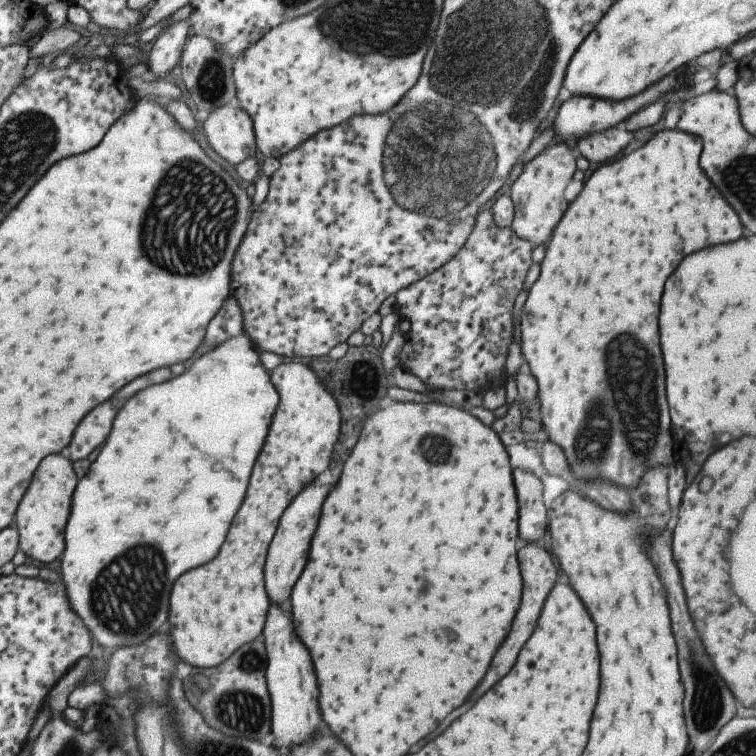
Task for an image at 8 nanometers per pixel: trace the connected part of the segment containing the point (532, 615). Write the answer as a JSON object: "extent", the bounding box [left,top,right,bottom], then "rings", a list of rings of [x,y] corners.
{"extent":[473,544,557,696],"rings":[[[525,544],[519,552],[517,552],[517,560],[519,560],[519,572],[521,572],[521,578],[523,578],[523,592],[521,592],[521,602],[519,602],[519,608],[517,608],[517,614],[511,622],[511,628],[505,636],[505,640],[499,644],[499,648],[495,650],[493,658],[491,658],[491,664],[485,672],[485,676],[481,678],[481,682],[477,684],[477,688],[473,690],[473,696],[481,696],[485,694],[497,680],[501,680],[501,676],[505,676],[505,672],[509,672],[509,668],[513,666],[515,658],[517,658],[517,652],[521,650],[521,646],[525,644],[525,640],[531,636],[533,632],[536,620],[539,616],[539,610],[543,606],[546,595],[549,594],[551,587],[555,584],[555,578],[557,578],[557,570],[549,558],[549,554],[543,550],[543,548],[537,548],[535,544]]]}

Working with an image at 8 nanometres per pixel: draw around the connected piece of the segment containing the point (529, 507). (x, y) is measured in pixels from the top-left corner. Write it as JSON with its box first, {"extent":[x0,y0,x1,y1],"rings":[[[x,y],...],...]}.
{"extent":[513,470,547,542],"rings":[[[515,470],[513,482],[519,502],[519,538],[523,542],[537,542],[547,528],[547,514],[541,502],[542,481],[533,473]]]}

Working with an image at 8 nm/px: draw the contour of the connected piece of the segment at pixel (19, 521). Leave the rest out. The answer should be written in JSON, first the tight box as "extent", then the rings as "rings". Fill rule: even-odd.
{"extent":[14,454,77,564],"rings":[[[51,454],[45,460],[41,460],[14,512],[18,548],[24,556],[29,556],[41,564],[51,564],[53,560],[59,558],[64,549],[63,530],[69,516],[69,500],[75,484],[77,480],[67,458],[63,458],[61,454]]]}

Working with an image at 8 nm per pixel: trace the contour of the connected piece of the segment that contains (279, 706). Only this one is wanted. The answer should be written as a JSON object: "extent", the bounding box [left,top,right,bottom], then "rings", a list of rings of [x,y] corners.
{"extent":[263,604,321,751],"rings":[[[269,604],[263,638],[267,652],[265,684],[270,698],[269,734],[275,736],[275,742],[271,746],[280,751],[288,751],[293,746],[305,744],[303,740],[307,740],[317,730],[317,724],[321,720],[317,708],[317,684],[315,684],[309,652],[295,636],[293,622],[281,606]]]}

